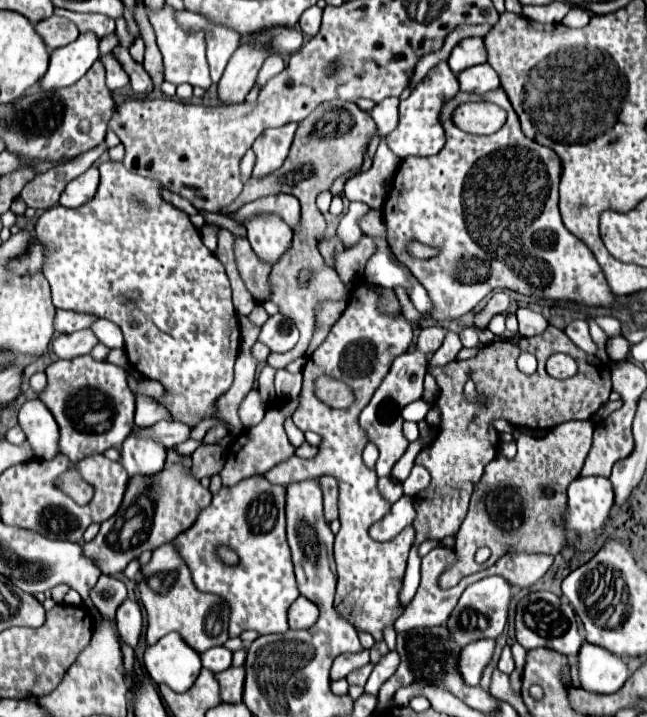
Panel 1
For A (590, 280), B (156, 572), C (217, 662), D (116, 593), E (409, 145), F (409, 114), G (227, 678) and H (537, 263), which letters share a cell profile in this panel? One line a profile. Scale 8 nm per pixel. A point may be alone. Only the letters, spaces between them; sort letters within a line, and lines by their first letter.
A H
B
C
D
E F
G

